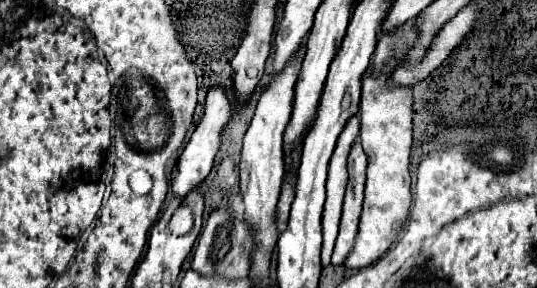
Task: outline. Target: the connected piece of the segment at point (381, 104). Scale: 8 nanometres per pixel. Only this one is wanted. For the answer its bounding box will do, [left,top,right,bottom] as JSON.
[345,78,411,270]

